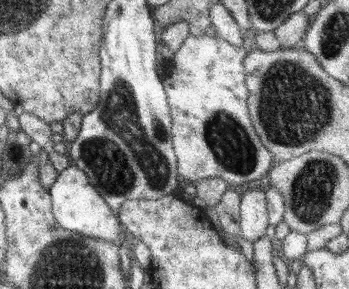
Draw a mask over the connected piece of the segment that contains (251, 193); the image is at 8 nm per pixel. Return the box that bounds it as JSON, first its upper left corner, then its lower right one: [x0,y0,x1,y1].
[239,187,269,243]

